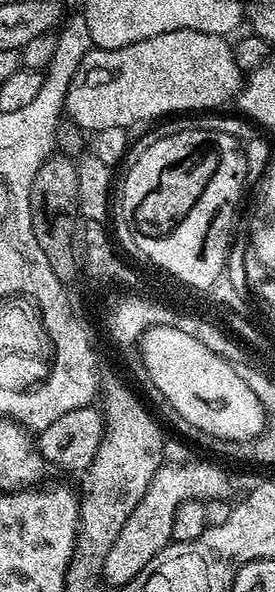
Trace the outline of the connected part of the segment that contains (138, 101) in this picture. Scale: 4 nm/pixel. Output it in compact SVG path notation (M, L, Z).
M175 30L117 50L93 48L82 60L80 71L66 92L64 109L67 117L72 117L87 132L95 132L102 128L133 128L139 122L164 120L167 114L180 114L183 110L212 110L215 106L224 106L239 95L246 81L234 60L233 43L228 41L222 34Z

